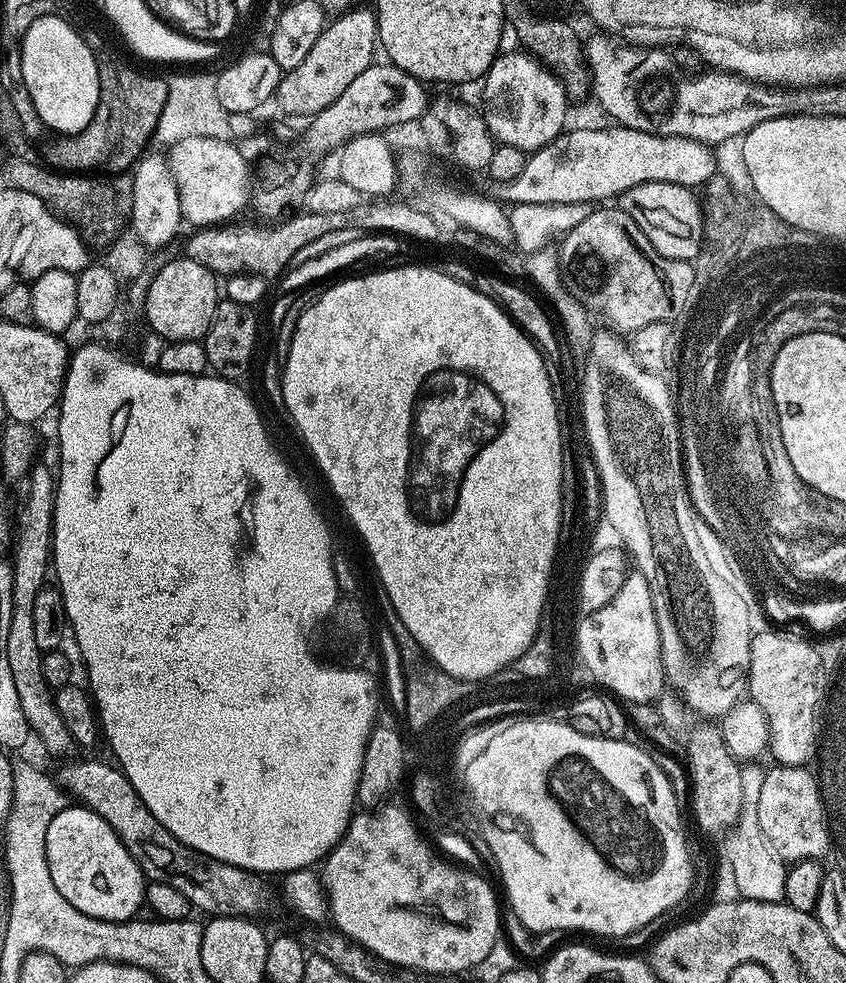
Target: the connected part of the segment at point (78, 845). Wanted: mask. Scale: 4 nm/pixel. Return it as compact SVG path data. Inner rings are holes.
M63 808L54 822L50 822L46 830L46 862L58 894L82 914L99 920L130 920L144 904L144 871L128 853L120 835L89 808Z

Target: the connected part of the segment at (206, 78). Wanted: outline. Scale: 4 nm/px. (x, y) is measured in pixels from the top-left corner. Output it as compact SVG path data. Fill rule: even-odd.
M178 74L168 81L168 99L153 134L153 141L171 148L185 138L214 137L219 140L231 139L228 112L218 101L217 75Z

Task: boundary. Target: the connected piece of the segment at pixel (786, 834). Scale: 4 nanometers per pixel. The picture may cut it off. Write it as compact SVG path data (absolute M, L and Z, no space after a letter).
M772 766L764 773L762 782L762 794L758 794L758 826L762 834L778 850L778 854L785 862L798 860L815 860L825 846L823 824L820 823L820 805L816 804L816 798L820 795L820 787L815 775L804 766Z

